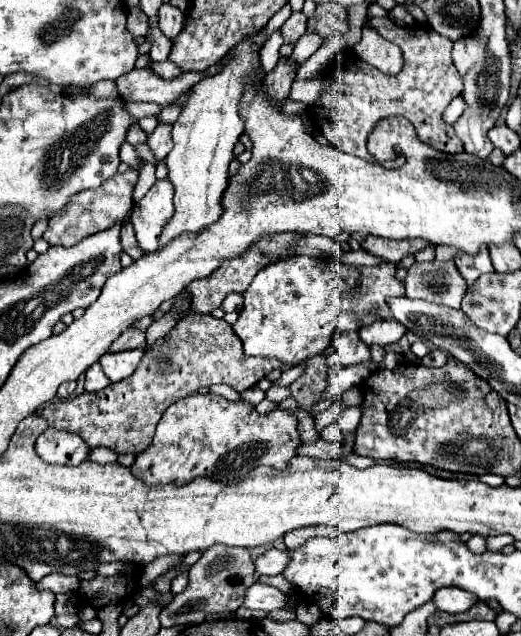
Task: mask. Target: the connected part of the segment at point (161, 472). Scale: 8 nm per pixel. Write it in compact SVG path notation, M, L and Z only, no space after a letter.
M211 392L193 394L183 400L177 400L163 412L163 418L157 424L151 446L135 458L135 464L131 466L131 470L139 480L145 480L145 484L165 484L165 482L183 484L199 476L227 482L227 480L237 480L239 476L247 474L249 470L261 464L273 466L275 470L285 468L289 458L297 454L299 442L301 438L297 430L297 418L287 410L275 410L261 416L255 410L255 406L249 406L249 402L229 402Z

